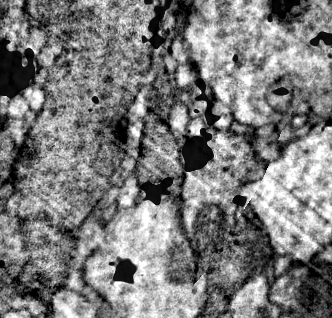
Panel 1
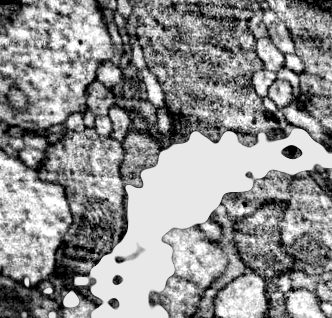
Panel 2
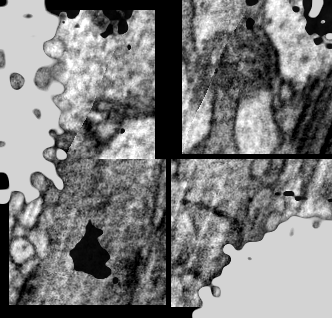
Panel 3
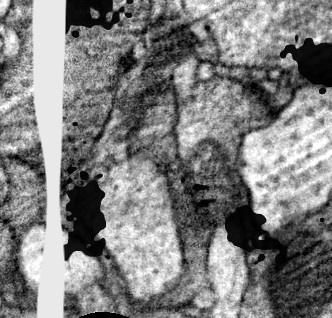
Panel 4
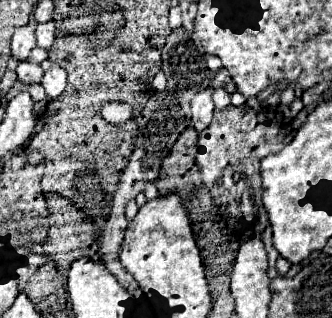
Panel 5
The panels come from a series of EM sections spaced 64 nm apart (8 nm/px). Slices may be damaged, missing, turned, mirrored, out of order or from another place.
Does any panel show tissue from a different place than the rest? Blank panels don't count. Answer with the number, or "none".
none

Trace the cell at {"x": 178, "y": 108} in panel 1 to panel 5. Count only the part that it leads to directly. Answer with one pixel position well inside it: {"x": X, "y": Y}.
{"x": 202, "y": 104}

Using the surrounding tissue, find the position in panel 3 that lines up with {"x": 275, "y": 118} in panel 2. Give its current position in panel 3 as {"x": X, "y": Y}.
{"x": 28, "y": 276}

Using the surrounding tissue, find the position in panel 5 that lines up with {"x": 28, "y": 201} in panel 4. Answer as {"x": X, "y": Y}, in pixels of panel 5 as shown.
{"x": 68, "y": 235}

